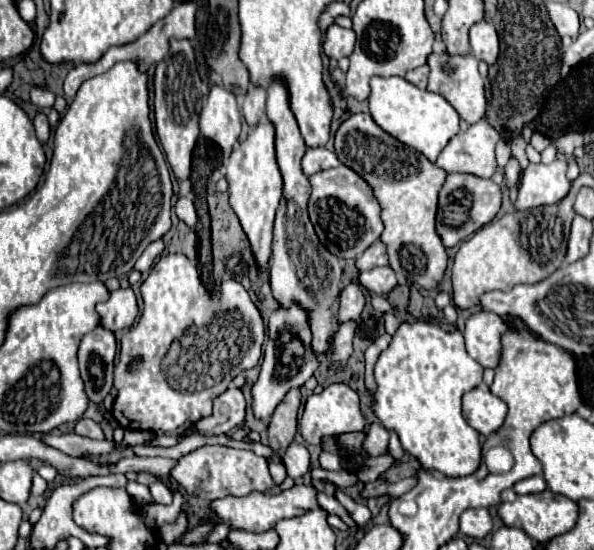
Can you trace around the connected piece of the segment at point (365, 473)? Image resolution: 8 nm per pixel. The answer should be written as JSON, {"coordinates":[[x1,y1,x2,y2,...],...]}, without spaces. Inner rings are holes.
{"coordinates":[[388,452,375,458,368,458,363,468,357,473,357,477,363,483,374,482,379,475,394,466,395,463,396,461]]}

